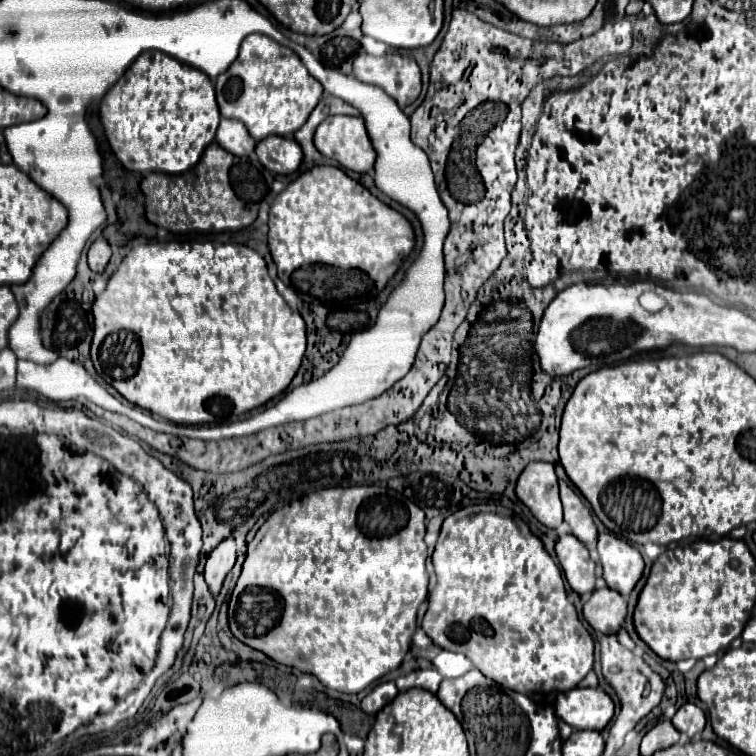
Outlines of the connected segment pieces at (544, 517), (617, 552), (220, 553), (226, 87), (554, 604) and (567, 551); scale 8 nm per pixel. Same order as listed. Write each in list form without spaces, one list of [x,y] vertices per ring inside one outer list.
[[[530,463],[518,477],[516,495],[546,527],[556,529],[562,523],[558,477],[552,463]]]
[[[610,533],[598,537],[598,553],[602,563],[602,577],[610,589],[630,595],[644,573],[644,559],[636,547]]]
[[[232,537],[230,539],[224,539],[208,555],[208,561],[206,561],[206,567],[204,567],[204,579],[208,583],[208,589],[210,589],[212,597],[218,597],[228,571],[236,563],[236,555],[238,555],[238,551],[236,551],[236,543],[234,543]]]
[[[248,35],[242,41],[238,59],[216,79],[220,115],[242,121],[254,141],[262,141],[270,135],[292,137],[300,125],[306,123],[306,117],[314,105],[318,105],[320,97],[322,85],[308,73],[300,57],[266,35]]]
[[[458,511],[458,513],[450,515],[442,525],[440,539],[438,539],[436,549],[432,553],[432,563],[434,563],[438,583],[436,583],[434,591],[430,593],[428,611],[422,619],[422,629],[442,649],[464,653],[482,675],[494,679],[500,685],[506,685],[506,687],[518,691],[518,693],[526,693],[530,699],[540,699],[536,703],[552,703],[552,699],[558,693],[574,689],[586,677],[586,673],[592,669],[592,665],[594,665],[594,639],[588,633],[588,629],[584,627],[584,623],[578,619],[576,607],[568,601],[562,571],[558,569],[558,565],[552,561],[552,557],[544,549],[544,543],[528,529],[528,525],[518,515],[514,515],[514,513],[470,513],[470,515],[466,515],[466,511]]]
[[[562,535],[556,543],[556,555],[570,587],[578,595],[588,597],[596,589],[596,565],[590,559],[586,545],[574,535]]]

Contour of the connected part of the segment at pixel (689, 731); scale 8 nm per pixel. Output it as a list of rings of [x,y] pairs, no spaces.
[[[684,703],[684,705],[676,711],[672,723],[674,723],[674,727],[676,727],[680,733],[684,733],[686,737],[692,739],[694,735],[702,733],[702,729],[704,729],[704,725],[706,725],[706,717],[704,717],[704,711],[702,711],[700,707],[696,707],[696,705],[692,705],[692,703]]]

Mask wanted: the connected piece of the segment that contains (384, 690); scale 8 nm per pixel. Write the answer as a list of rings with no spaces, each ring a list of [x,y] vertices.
[[[392,681],[380,683],[376,689],[372,689],[372,691],[364,697],[362,709],[364,709],[366,713],[378,713],[386,703],[390,703],[390,701],[396,697],[396,693],[398,693],[398,689],[396,689],[396,685],[394,685]]]

